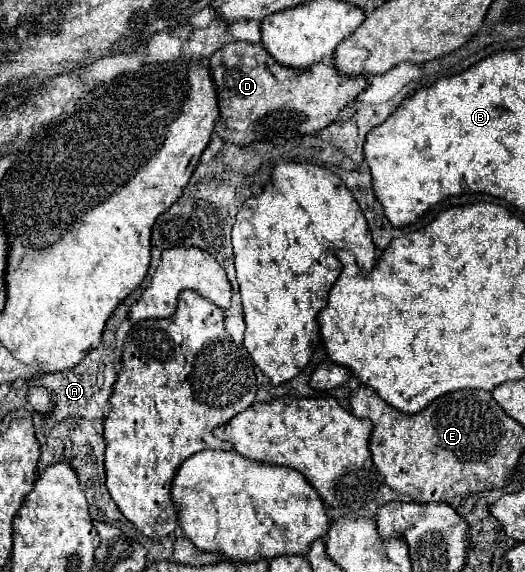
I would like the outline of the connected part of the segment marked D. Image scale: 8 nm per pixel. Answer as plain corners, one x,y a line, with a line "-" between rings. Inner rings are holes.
232,41
218,49
210,59
210,75
216,85
220,117
216,121
216,135
238,147
248,147
260,141
256,127
268,111
276,111
276,119
284,127
292,127
296,135
316,135
330,125
342,107
354,103
364,91
366,79
340,75
330,61
320,61
308,69
288,69
276,63
262,45
246,41

